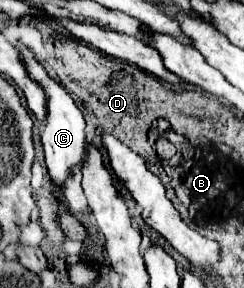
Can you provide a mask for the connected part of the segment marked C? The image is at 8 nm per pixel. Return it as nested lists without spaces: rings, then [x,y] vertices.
[[[19,44],[17,48],[21,52],[21,62],[25,64],[31,80],[35,80],[43,88],[43,92],[47,96],[47,102],[45,102],[47,118],[45,118],[45,124],[41,126],[41,144],[43,144],[43,150],[45,150],[47,170],[49,170],[53,182],[61,186],[65,176],[67,176],[67,172],[69,172],[69,168],[75,166],[85,154],[85,120],[83,120],[81,110],[75,106],[73,98],[63,90],[63,86],[57,80],[53,80],[47,74],[47,70],[37,62],[35,54],[29,48],[25,48],[23,44]]]

